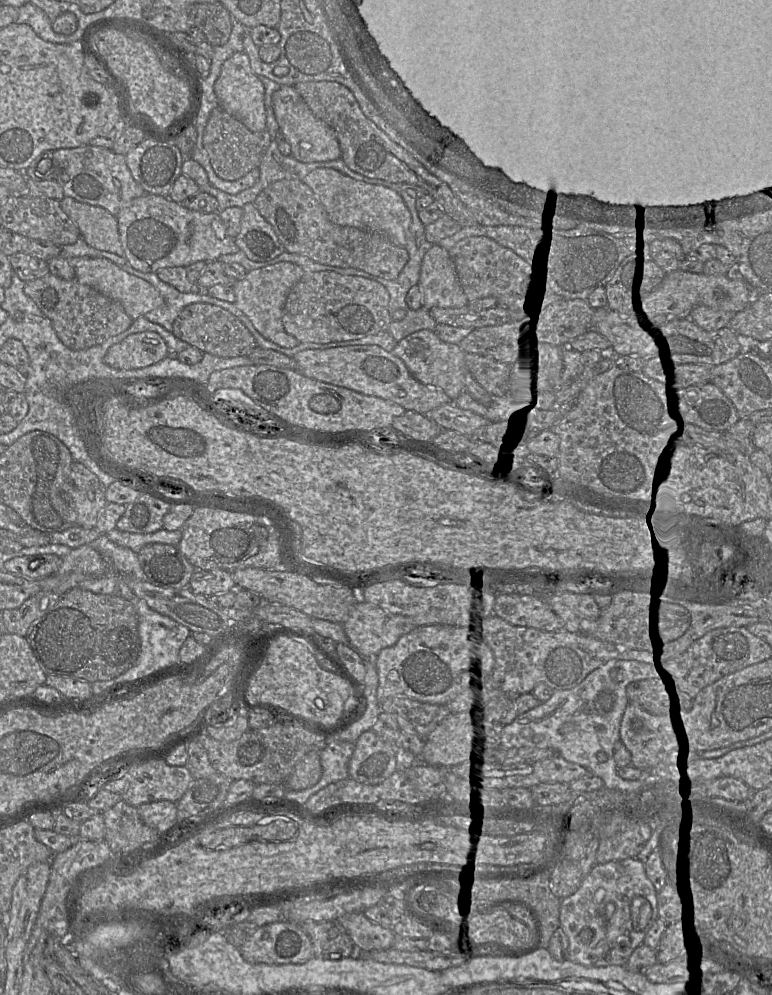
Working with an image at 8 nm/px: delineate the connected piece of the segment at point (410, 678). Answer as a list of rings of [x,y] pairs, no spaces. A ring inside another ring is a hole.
[[[426,625],[403,635],[395,645],[382,649],[375,658],[378,670],[377,699],[380,704],[392,696],[401,696],[423,703],[446,705],[465,689],[476,684],[488,684],[497,668],[497,652],[475,630],[451,625]]]

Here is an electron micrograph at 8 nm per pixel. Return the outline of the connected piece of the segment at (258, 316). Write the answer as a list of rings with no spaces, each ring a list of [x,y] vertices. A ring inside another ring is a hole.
[[[279,262],[251,270],[244,278],[237,280],[233,285],[237,308],[251,320],[262,336],[284,348],[293,348],[299,344],[299,341],[294,336],[285,331],[282,317],[289,292],[305,273],[303,268],[295,263]]]

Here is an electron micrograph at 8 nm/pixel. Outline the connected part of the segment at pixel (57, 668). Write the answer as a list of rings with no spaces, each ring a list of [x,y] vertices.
[[[75,587],[61,596],[57,604],[36,620],[26,635],[46,675],[69,676],[94,683],[111,680],[135,666],[141,656],[138,615],[135,606],[115,595],[95,594]]]

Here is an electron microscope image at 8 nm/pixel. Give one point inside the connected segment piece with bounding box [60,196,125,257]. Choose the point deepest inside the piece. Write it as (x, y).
(99, 229)

